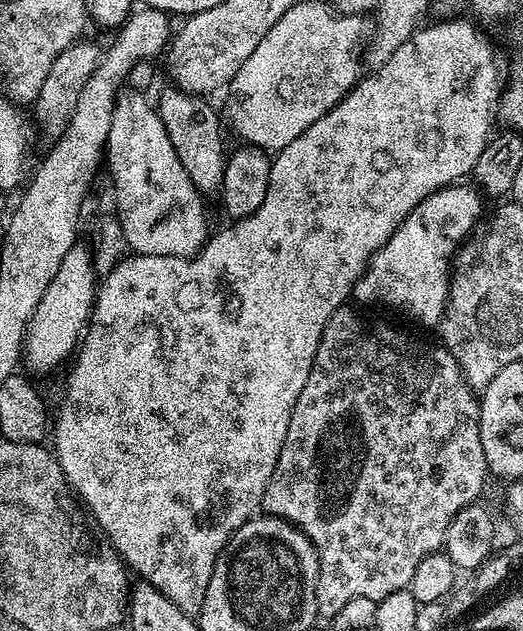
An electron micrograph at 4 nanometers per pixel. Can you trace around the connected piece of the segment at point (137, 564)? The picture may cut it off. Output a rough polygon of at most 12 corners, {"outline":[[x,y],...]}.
{"outline":[[422,25],[191,258],[100,279],[51,446],[200,615],[323,328],[507,74]]}

